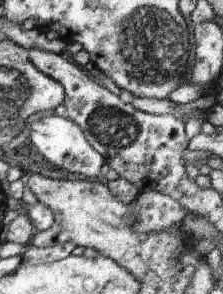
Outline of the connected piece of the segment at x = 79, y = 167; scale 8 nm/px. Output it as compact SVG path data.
M52 114L50 117L29 124L29 146L40 153L46 161L54 167L68 170L74 174L84 174L90 180L97 180L101 174L101 167L105 164L104 158L90 145L82 128L71 119Z

